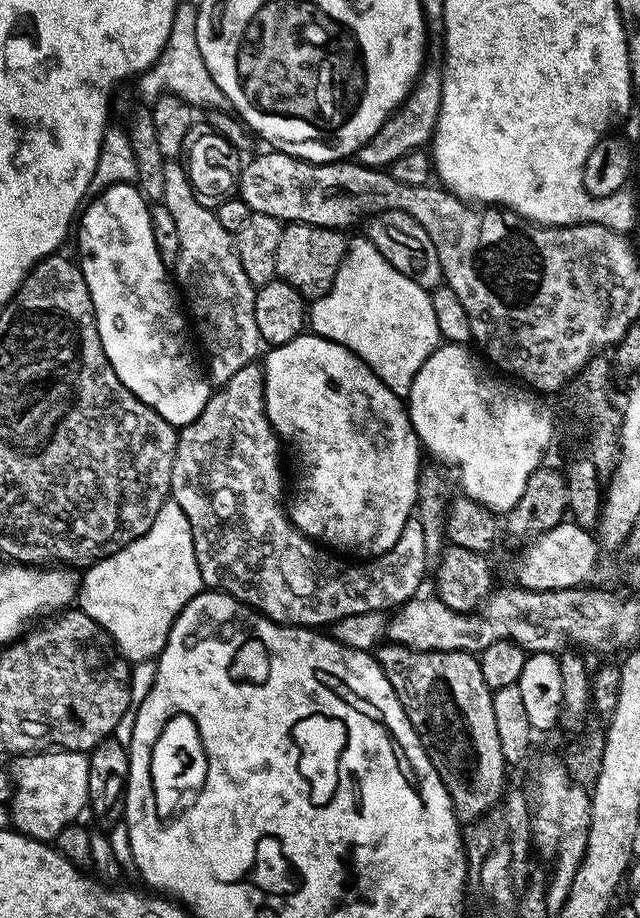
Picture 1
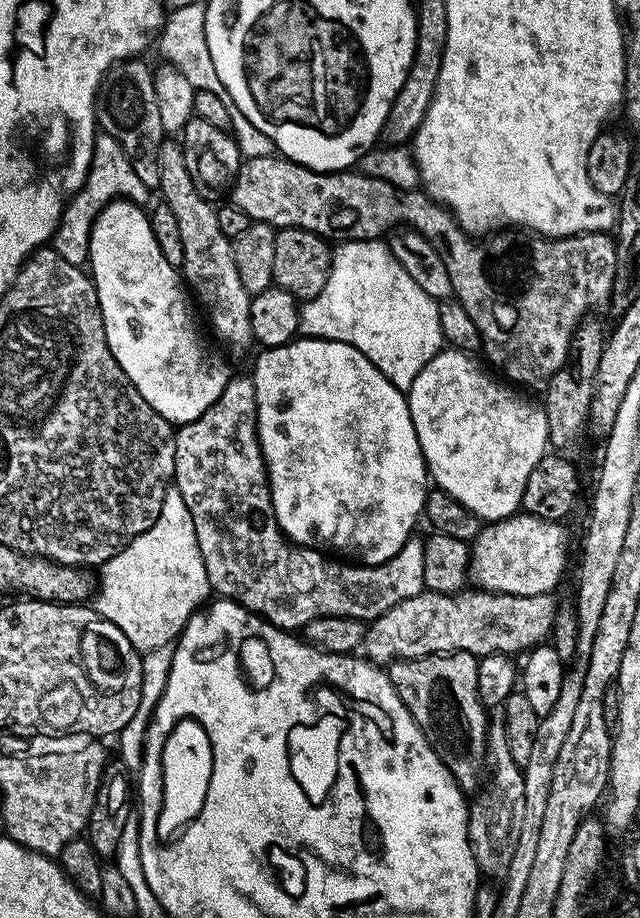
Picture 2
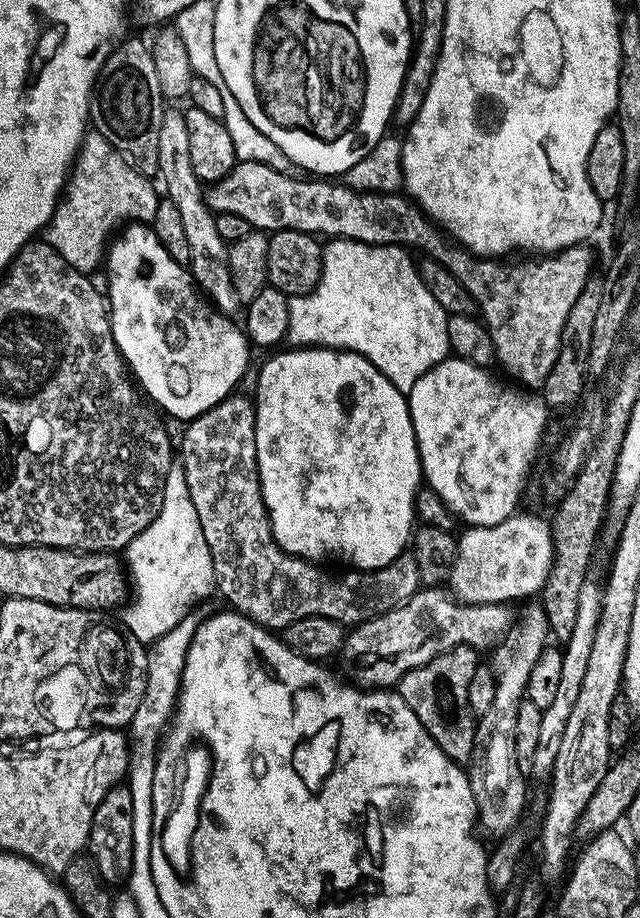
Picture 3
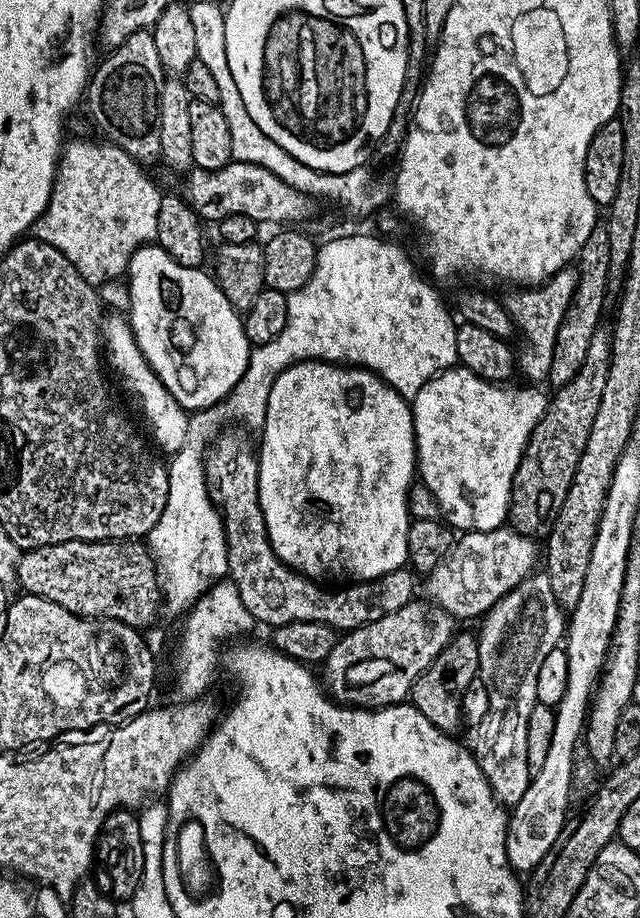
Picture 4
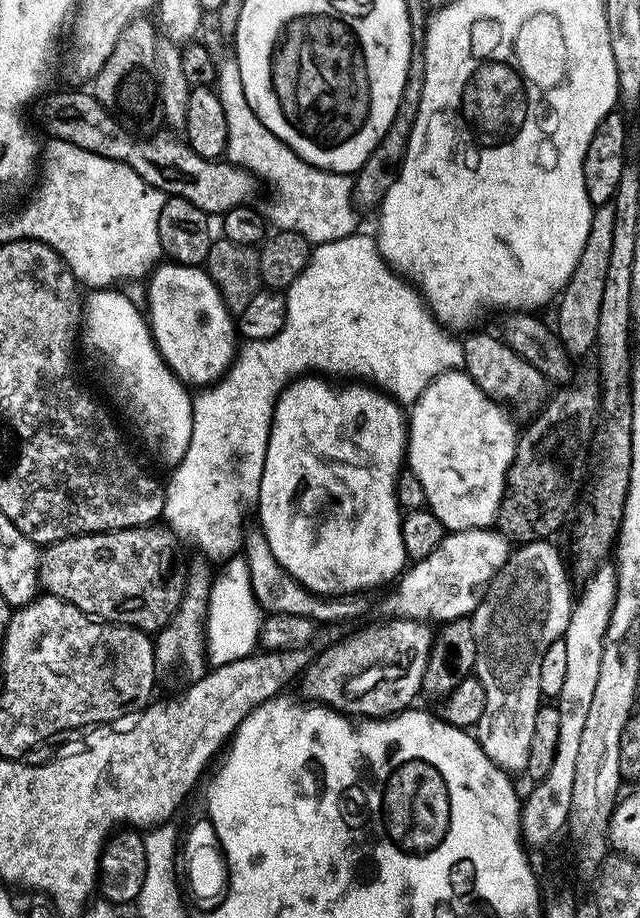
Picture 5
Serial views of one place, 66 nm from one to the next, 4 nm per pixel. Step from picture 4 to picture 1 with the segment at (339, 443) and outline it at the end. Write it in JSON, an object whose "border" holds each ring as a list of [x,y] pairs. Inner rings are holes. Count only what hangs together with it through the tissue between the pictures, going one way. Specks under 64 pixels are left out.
{"border":[[[301,334],[295,336],[290,342],[269,347],[263,353],[262,367],[264,370],[266,418],[276,435],[286,445],[287,451],[289,448],[290,451],[296,452],[296,485],[293,488],[291,485],[290,499],[286,504],[288,514],[292,517],[293,526],[308,539],[315,540],[337,553],[347,554],[352,558],[371,558],[386,554],[386,550],[390,550],[394,546],[394,542],[398,542],[406,522],[413,519],[414,513],[417,511],[416,495],[422,467],[422,461],[420,461],[422,445],[416,437],[416,431],[412,428],[405,401],[392,393],[378,378],[378,374],[374,374],[374,370],[370,370],[370,366],[366,366],[366,362],[362,362],[362,358],[358,358],[358,354],[354,354],[338,342],[315,334]]]}

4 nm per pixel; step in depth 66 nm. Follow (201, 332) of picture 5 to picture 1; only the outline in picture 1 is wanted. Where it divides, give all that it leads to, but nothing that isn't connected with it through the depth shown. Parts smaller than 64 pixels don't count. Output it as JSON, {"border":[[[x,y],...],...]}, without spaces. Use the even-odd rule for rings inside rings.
{"border":[[[135,183],[112,184],[97,191],[95,195],[91,197],[92,205],[90,200],[79,217],[80,233],[76,236],[76,244],[80,247],[78,263],[90,290],[90,302],[94,302],[102,350],[106,350],[110,366],[114,366],[118,382],[122,382],[122,386],[126,386],[130,394],[146,402],[146,406],[150,406],[162,418],[166,418],[166,422],[170,422],[173,428],[185,428],[198,418],[198,414],[202,414],[214,388],[201,361],[200,364],[196,361],[196,356],[188,345],[190,324],[182,307],[177,285],[170,279],[169,269],[164,266],[158,254],[158,246],[155,245],[149,201]]]}

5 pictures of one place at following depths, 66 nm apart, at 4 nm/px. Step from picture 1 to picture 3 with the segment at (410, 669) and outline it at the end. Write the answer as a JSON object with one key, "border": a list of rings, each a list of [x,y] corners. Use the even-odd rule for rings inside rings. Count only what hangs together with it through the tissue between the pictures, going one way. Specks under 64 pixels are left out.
{"border":[[[460,644],[457,648],[451,648],[449,652],[440,652],[430,662],[410,670],[398,685],[401,698],[406,702],[406,706],[410,706],[410,710],[414,710],[418,722],[422,722],[430,738],[434,738],[434,742],[438,742],[443,752],[457,762],[471,761],[474,750],[474,734],[478,717],[468,703],[470,702],[470,678],[474,678],[478,667],[476,656],[478,656],[477,649]]]}

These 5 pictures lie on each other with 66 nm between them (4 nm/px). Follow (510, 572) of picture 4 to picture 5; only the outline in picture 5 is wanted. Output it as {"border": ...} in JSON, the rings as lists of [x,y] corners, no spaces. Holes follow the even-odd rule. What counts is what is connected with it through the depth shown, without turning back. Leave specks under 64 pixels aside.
{"border":[[[492,528],[448,532],[433,552],[426,554],[426,558],[415,561],[395,581],[396,589],[384,600],[383,615],[398,620],[429,622],[471,617],[478,603],[478,593],[491,584],[497,572],[504,567],[509,551],[509,538]]]}

